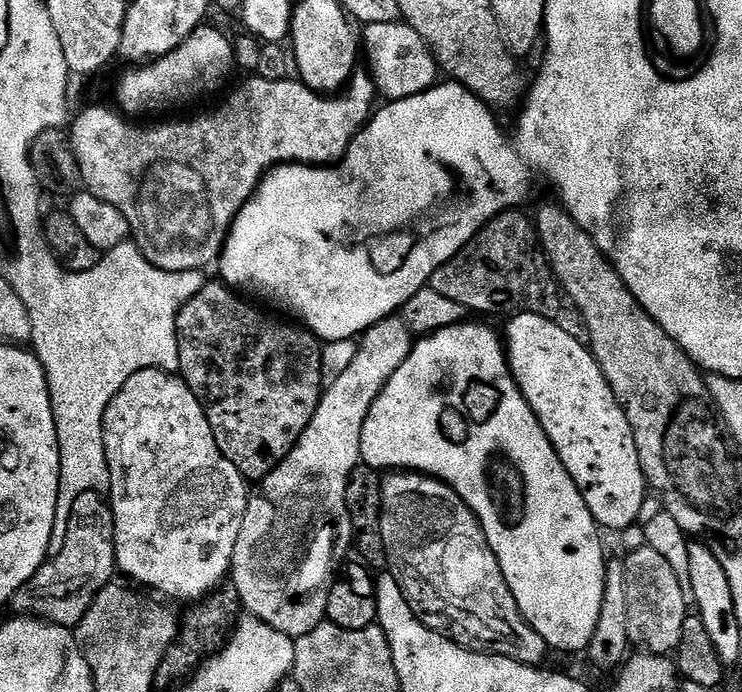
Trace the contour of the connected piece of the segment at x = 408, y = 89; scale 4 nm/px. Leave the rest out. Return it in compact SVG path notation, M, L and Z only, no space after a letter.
M407 22L369 24L362 32L362 48L368 51L372 63L370 75L376 83L377 93L389 101L422 94L438 80L438 65L428 44Z

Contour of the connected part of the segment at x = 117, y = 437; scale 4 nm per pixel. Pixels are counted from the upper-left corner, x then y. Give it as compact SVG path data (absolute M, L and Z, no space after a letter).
M143 368L138 370L118 390L118 394L110 402L110 406L104 415L104 445L106 446L106 458L108 459L107 483L112 483L112 545L116 551L116 566L121 573L125 572L132 580L153 588L161 597L172 600L188 600L195 602L207 596L214 588L219 588L222 581L229 575L234 558L234 542L238 542L238 534L242 530L242 518L246 518L246 506L250 495L249 481L236 469L234 462L220 453L220 447L216 444L214 434L210 430L210 422L190 386L180 379L179 375L163 368Z

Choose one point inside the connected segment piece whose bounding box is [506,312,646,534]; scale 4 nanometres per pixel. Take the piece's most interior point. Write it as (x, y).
(561, 381)

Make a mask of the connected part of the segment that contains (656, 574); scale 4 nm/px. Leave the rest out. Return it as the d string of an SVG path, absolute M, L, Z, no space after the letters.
M650 547L634 550L623 557L626 570L626 606L628 607L628 639L637 649L648 654L668 656L680 646L682 626L690 614L686 584L674 574L670 562Z

